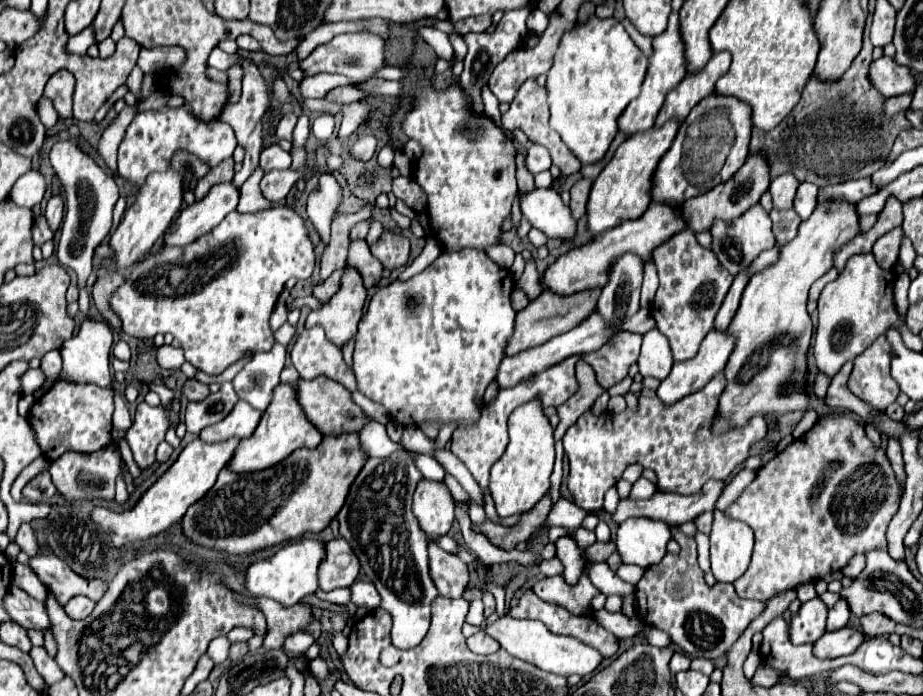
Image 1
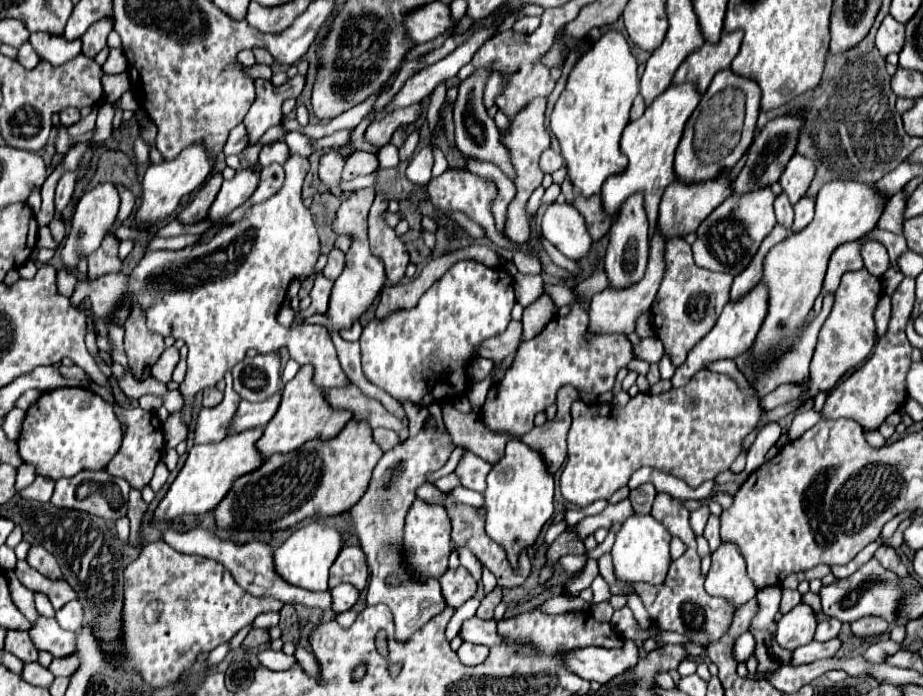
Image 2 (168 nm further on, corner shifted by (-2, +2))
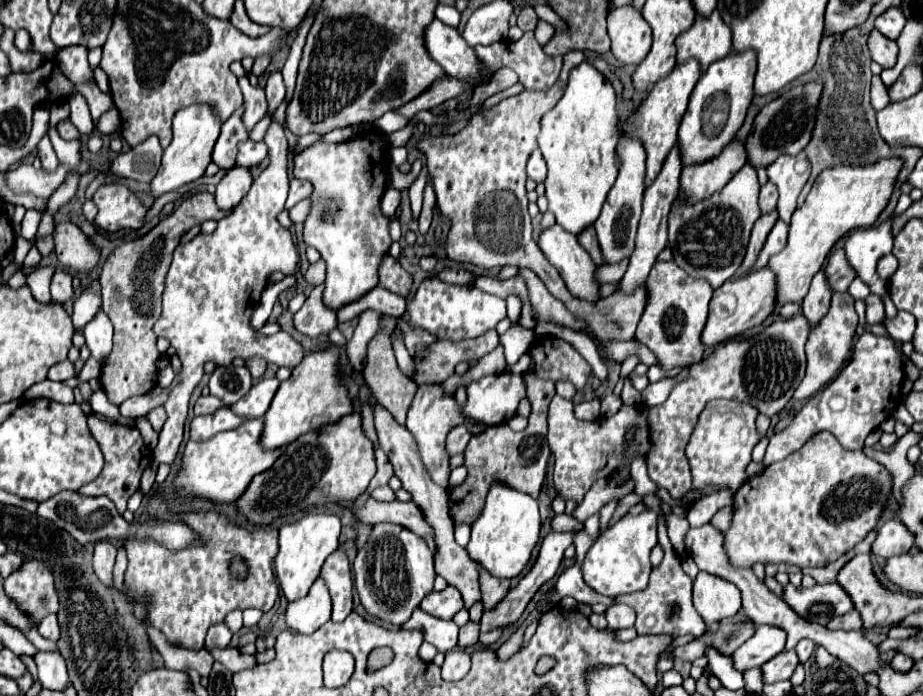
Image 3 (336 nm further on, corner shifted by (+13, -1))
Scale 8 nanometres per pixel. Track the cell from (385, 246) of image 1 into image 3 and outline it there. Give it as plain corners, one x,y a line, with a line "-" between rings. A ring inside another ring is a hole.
386,255
380,265
380,285
396,295
408,297
412,289
412,275
404,271
396,259

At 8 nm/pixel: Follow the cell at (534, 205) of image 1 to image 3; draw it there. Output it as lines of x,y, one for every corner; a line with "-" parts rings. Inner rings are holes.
552,225
540,233
538,245
546,259
560,271
568,291
576,299
586,299
588,303
596,303
600,299
596,265
572,233
564,231
560,225

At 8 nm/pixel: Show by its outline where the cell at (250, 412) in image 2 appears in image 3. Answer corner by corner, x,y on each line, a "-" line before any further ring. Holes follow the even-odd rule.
276,377
272,379
260,379
258,383
252,385
252,389
248,391
246,397
242,397
238,403
232,405
232,411
236,415
242,415
242,417
262,417
266,411
268,411
268,405
278,389
280,381

